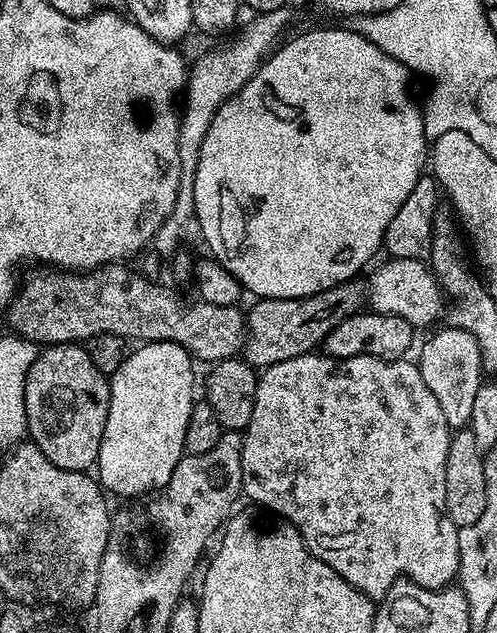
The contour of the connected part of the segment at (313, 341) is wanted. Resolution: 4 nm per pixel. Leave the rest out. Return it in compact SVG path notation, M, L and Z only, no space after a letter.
M356 280L343 282L334 288L326 288L326 292L305 298L261 298L253 301L253 306L246 310L243 361L253 368L263 368L282 364L282 360L294 360L294 356L311 354L323 347L326 336L330 336L342 320L361 309L366 290L358 283Z

